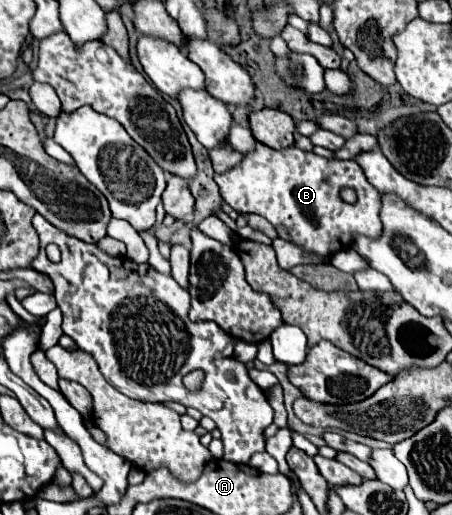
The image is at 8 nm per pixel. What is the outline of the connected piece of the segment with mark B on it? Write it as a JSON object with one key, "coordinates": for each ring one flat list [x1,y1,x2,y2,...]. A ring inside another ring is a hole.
{"coordinates":[[256,144,254,152,246,154,236,168,220,176,216,174,214,180,220,186,224,202,236,212,264,216,280,238,294,242,308,254,330,258,342,248,350,248,356,236,382,236,380,192,368,182,356,160,328,160,296,146,274,150],[342,188,352,188,356,192,356,204,346,204,340,198]]}

